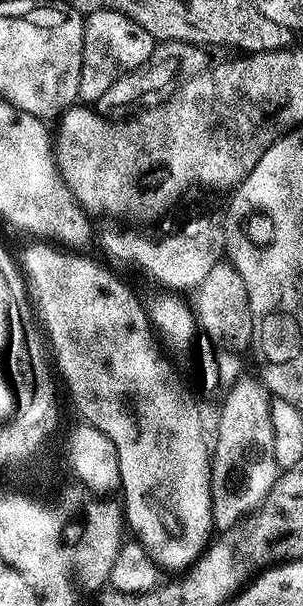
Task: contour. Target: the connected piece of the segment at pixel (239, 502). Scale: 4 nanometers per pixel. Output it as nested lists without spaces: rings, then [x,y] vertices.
[[[258,376],[239,377],[231,385],[231,390],[223,397],[223,406],[219,409],[219,422],[215,425],[215,441],[213,437],[213,448],[211,455],[211,520],[216,530],[231,529],[239,520],[242,520],[252,509],[258,506],[263,496],[271,490],[273,483],[278,479],[281,470],[277,467],[277,459],[273,459],[273,419],[269,419],[271,410],[271,397],[268,394],[266,385],[259,380]]]

